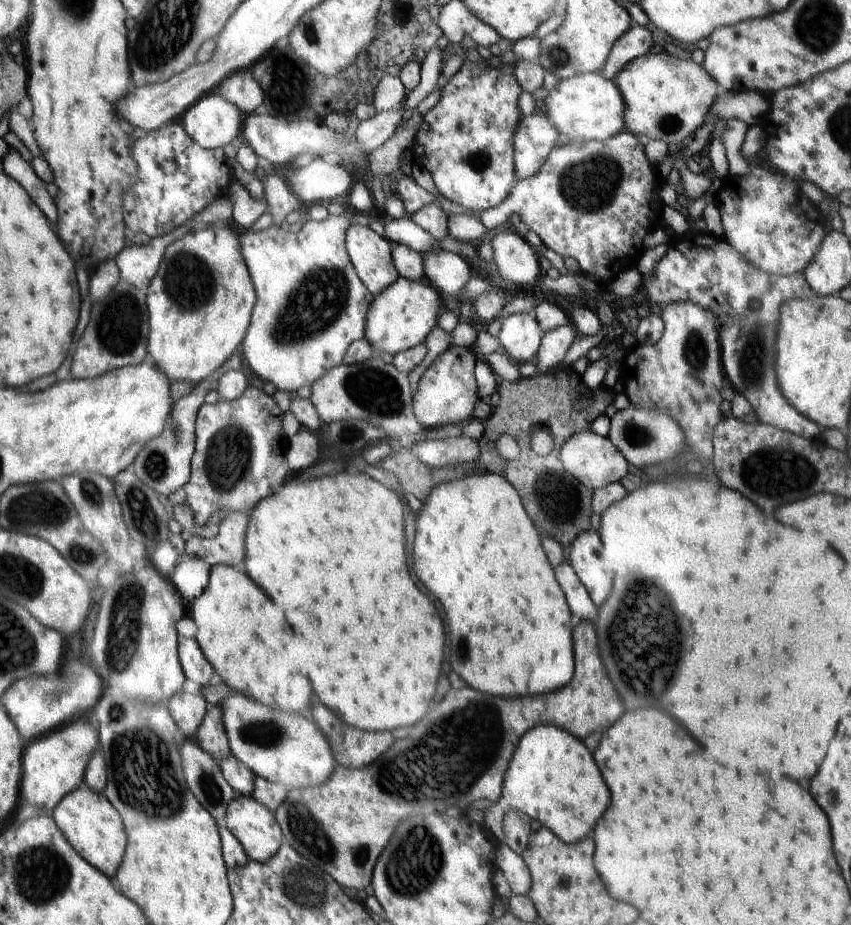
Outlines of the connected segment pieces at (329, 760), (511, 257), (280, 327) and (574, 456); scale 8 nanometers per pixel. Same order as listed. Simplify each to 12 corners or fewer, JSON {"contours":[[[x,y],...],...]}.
{"contours":[[[236,692],[218,706],[256,777],[320,786],[336,764],[309,716]],[[511,229],[493,237],[502,278],[533,283],[543,274],[539,252]],[[356,212],[237,236],[257,298],[241,345],[295,395],[364,338]],[[578,431],[562,446],[563,469],[596,490],[628,466],[608,437]]]}

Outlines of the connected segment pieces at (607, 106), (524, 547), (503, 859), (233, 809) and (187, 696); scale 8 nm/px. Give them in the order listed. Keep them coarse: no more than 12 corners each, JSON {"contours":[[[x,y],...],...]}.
{"contours":[[[600,73],[559,80],[540,102],[570,142],[625,130],[620,89]],[[435,486],[414,572],[492,696],[572,680],[573,614],[519,492]],[[500,842],[496,869],[512,894],[526,895],[531,885],[524,859]],[[236,793],[223,821],[250,861],[284,844],[274,813]],[[185,691],[166,707],[182,734],[192,738],[208,703]]]}

